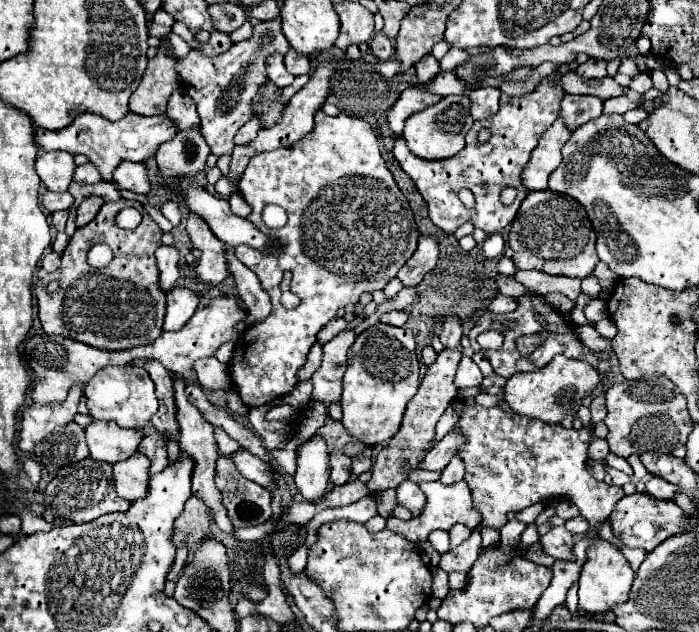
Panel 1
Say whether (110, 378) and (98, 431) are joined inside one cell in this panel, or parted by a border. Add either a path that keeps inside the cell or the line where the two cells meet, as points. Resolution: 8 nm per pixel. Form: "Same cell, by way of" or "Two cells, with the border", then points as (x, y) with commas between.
Two cells, with the border (94, 420), (107, 422), (113, 421), (114, 423), (117, 423), (120, 427), (123, 428), (144, 431)

